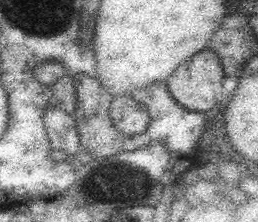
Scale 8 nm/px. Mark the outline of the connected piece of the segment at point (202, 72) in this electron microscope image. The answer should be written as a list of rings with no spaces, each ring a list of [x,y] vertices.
[[[200,51],[190,61],[174,69],[166,83],[170,95],[182,107],[210,114],[210,109],[216,107],[214,103],[218,103],[216,97],[220,93],[226,93],[222,89],[222,81],[224,73],[216,53]]]

